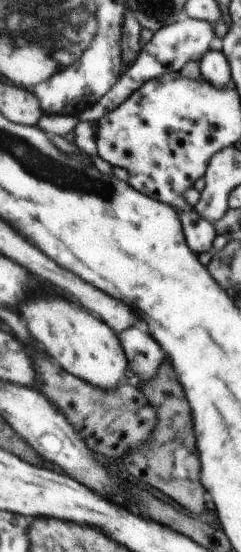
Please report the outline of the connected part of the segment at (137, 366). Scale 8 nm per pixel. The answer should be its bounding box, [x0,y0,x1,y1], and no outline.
[117,327,166,381]

